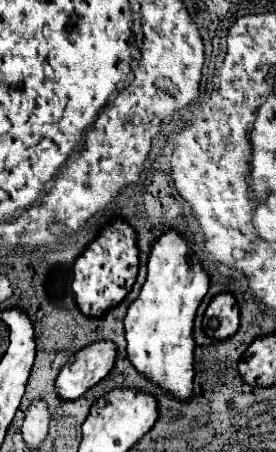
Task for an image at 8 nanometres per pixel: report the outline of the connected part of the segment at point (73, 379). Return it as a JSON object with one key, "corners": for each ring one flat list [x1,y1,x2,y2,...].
{"corners":[[96,341,86,345,68,359,56,379,56,391,62,399,78,399,114,367,118,347,112,341]]}

